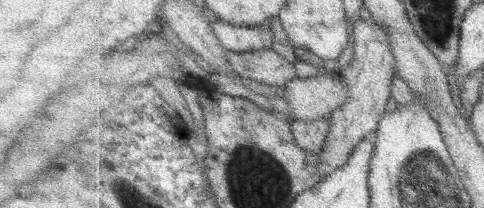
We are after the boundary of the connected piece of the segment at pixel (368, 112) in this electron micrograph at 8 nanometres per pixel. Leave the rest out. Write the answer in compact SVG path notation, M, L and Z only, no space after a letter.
M373 17L370 20L361 19L354 26L355 55L351 64L344 67L341 72L342 78L350 88L351 98L330 115L333 123L330 136L323 152L319 155L323 161L320 164L320 171L323 171L325 176L346 165L355 150L365 140L375 136L381 120L387 115L388 101L393 98L394 77L398 76L396 54L387 25Z

